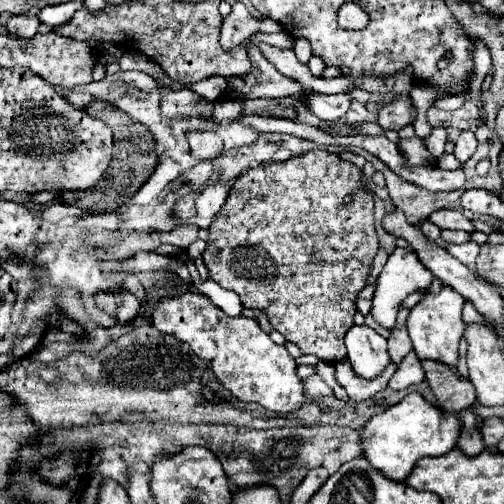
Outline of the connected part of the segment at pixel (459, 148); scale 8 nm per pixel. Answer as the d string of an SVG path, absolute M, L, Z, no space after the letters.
M462 132L456 140L456 146L454 146L454 156L460 160L460 162L466 162L474 152L476 152L476 138L472 132Z

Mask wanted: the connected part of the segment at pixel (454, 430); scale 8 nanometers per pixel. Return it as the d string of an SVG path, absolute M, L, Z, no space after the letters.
M420 394L404 396L396 406L372 416L362 430L362 456L388 480L402 482L412 472L418 458L442 456L456 446L460 422L454 414L442 412L428 404Z

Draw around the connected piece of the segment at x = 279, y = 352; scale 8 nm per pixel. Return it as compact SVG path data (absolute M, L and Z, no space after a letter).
M188 290L182 296L164 298L154 306L152 314L154 326L176 336L180 342L190 344L190 348L208 362L210 370L216 374L218 382L228 388L242 402L256 402L278 414L298 412L304 406L306 392L302 378L296 374L296 360L288 354L284 346L270 340L266 332L252 318L228 316L212 300L200 292Z

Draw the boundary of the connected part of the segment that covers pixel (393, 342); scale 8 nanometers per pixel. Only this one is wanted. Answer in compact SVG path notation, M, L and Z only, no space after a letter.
M400 308L398 312L398 320L396 320L396 326L394 330L390 332L390 338L388 338L388 354L390 354L390 360L394 364L400 364L402 358L412 350L412 342L410 342L410 336L408 336L408 330L406 330L406 316L408 316L408 308Z

